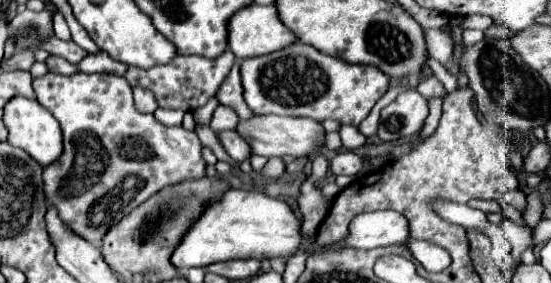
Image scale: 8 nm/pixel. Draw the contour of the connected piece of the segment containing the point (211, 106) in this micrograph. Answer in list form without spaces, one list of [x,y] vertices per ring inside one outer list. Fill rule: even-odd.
[[[211,98],[207,104],[197,108],[193,112],[193,117],[197,125],[209,126],[214,110],[220,105],[217,98]]]

